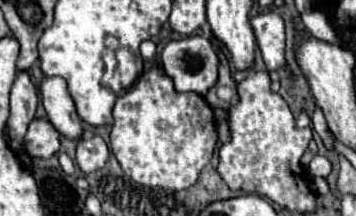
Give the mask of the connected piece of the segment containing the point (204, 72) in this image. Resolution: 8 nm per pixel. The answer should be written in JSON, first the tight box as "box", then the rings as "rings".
{"box":[162,35,220,97],"rings":[[[190,35],[190,37],[184,37],[184,39],[176,39],[176,41],[170,41],[162,55],[162,67],[164,67],[164,73],[172,79],[174,83],[174,89],[178,93],[198,93],[202,97],[206,97],[208,89],[216,85],[218,81],[218,65],[220,65],[220,59],[218,59],[218,53],[212,45],[210,39],[202,37],[202,35]]]}

